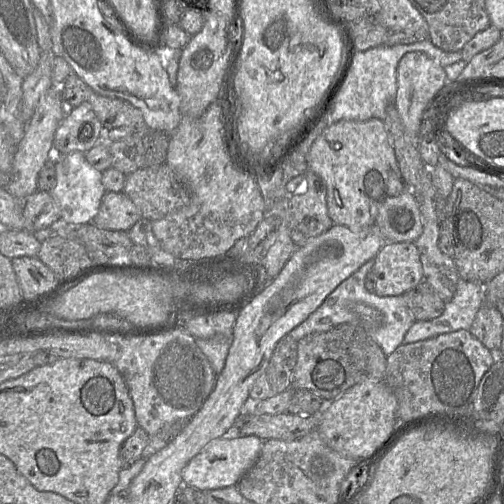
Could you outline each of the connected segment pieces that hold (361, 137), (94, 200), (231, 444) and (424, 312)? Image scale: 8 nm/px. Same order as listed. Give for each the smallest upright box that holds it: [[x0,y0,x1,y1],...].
[[308,120,423,243],[50,151,107,227],[183,435,263,491],[402,280,445,321]]

